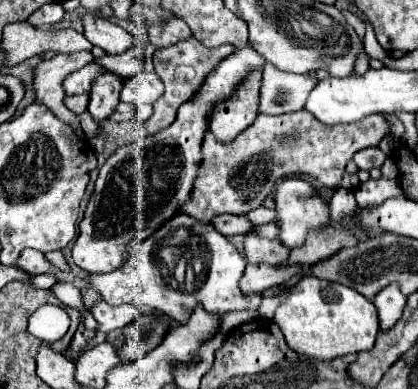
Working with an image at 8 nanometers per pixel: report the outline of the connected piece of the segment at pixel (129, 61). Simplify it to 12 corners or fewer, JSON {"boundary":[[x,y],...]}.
{"boundary":[[133,46],[96,63],[124,79],[144,70],[144,52]]}

